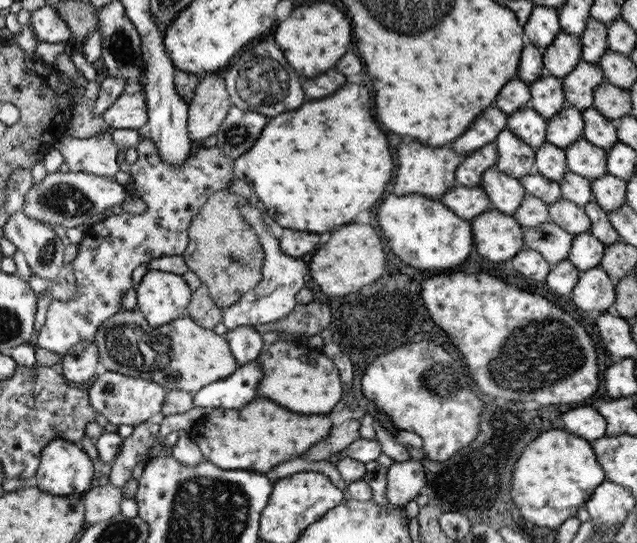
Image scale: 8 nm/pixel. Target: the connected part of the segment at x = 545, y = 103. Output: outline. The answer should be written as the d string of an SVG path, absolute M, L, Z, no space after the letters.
M544 74L528 84L530 91L529 108L547 120L558 114L564 107L561 79Z

